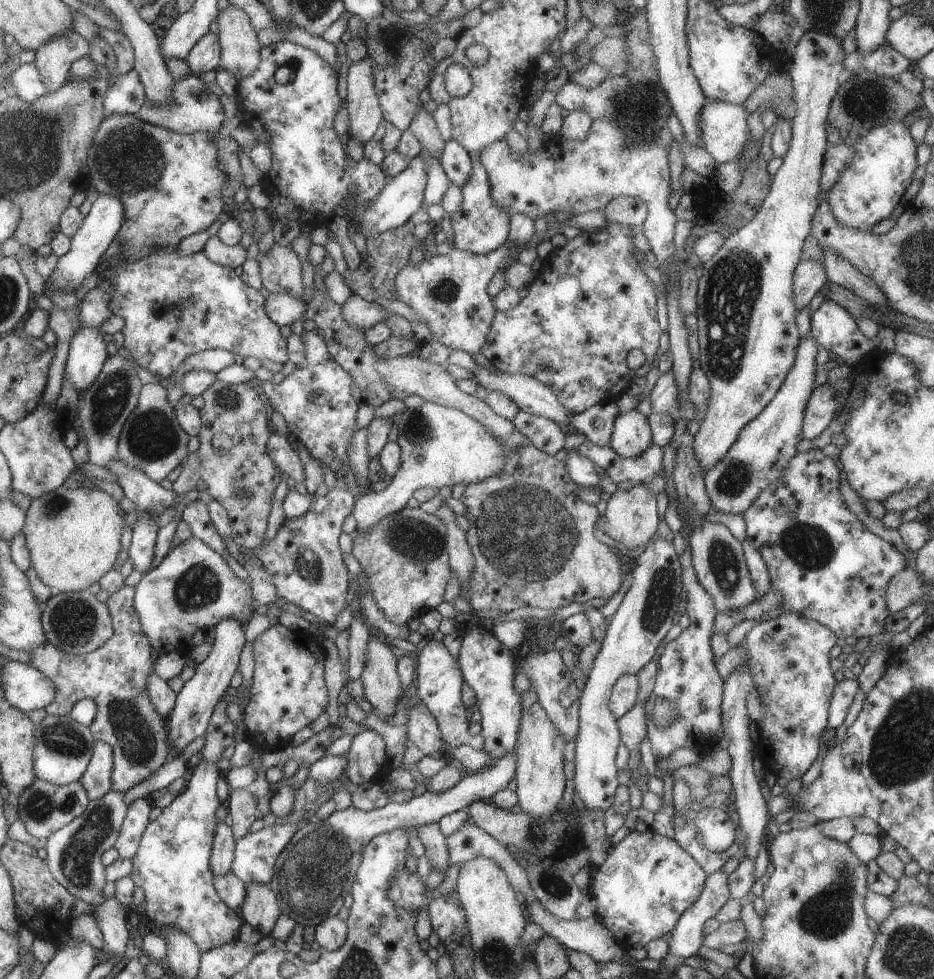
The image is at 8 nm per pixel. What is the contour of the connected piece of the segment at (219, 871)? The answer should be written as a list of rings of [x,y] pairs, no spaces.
[[[226,823],[216,825],[210,864],[215,875],[223,875],[231,871],[231,864],[235,855],[236,840],[231,826]]]

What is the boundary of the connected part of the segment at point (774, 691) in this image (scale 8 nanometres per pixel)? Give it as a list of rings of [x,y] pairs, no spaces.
[[[776,612],[767,620],[759,620],[745,636],[749,646],[749,667],[755,680],[755,692],[761,698],[764,720],[760,722],[760,739],[756,743],[757,757],[770,772],[784,780],[800,778],[812,766],[820,752],[820,736],[828,724],[828,707],[837,685],[830,668],[830,650],[837,636],[827,626],[799,612]]]

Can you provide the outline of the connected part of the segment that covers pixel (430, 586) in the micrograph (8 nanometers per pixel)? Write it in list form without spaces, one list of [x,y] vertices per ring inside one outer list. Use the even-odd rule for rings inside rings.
[[[414,502],[401,511],[378,519],[365,531],[358,533],[355,530],[350,534],[353,542],[351,552],[368,577],[377,605],[394,624],[402,626],[413,618],[426,618],[429,610],[436,609],[445,601],[444,593],[453,572],[449,563],[447,534],[447,524],[438,515],[426,513]]]

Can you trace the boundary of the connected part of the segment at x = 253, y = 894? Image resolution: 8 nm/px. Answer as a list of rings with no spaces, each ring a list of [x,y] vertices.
[[[250,883],[242,906],[241,917],[246,923],[258,927],[263,936],[270,935],[278,917],[282,914],[277,894],[264,883]]]

